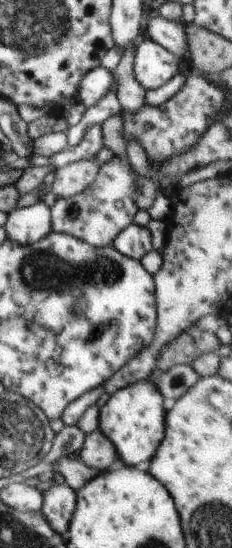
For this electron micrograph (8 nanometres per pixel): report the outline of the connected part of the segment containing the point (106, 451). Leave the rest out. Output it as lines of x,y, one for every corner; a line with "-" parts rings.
99,428
86,435
79,456
89,468
98,470
99,473
106,471
119,458
113,443

